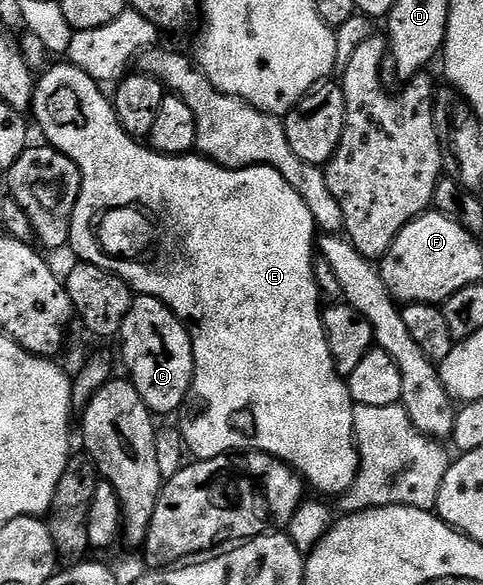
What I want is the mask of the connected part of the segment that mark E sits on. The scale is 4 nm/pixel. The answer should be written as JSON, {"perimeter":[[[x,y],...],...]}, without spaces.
{"perimeter":[[[63,64],[64,66],[49,65],[43,71],[44,75],[36,78],[36,91],[32,93],[31,113],[36,114],[36,122],[40,125],[40,130],[44,133],[43,141],[47,145],[52,146],[56,150],[62,151],[70,160],[74,160],[74,164],[80,170],[80,195],[76,201],[74,208],[74,216],[72,217],[72,227],[70,228],[70,250],[77,254],[80,262],[89,262],[98,268],[102,268],[106,272],[110,272],[114,276],[121,278],[132,291],[137,295],[145,298],[157,298],[162,304],[166,304],[166,308],[170,308],[170,312],[174,312],[174,316],[178,316],[178,320],[188,330],[188,335],[192,341],[192,351],[194,352],[194,376],[192,377],[192,389],[188,395],[186,403],[186,411],[188,415],[184,418],[184,426],[182,425],[182,433],[184,435],[184,444],[187,453],[193,459],[217,458],[220,454],[230,454],[233,452],[255,452],[258,454],[268,454],[272,458],[277,458],[280,462],[285,462],[287,466],[292,467],[309,487],[312,486],[320,494],[333,494],[339,496],[346,493],[354,484],[354,480],[358,476],[358,468],[360,467],[360,454],[356,451],[356,433],[354,432],[354,412],[352,397],[348,391],[348,383],[339,372],[334,368],[334,360],[330,356],[330,344],[326,340],[326,332],[324,331],[324,315],[322,313],[322,303],[320,293],[318,292],[318,284],[316,283],[316,273],[314,272],[314,255],[318,250],[318,227],[314,216],[310,216],[310,208],[306,208],[306,200],[302,200],[302,196],[298,196],[298,192],[294,192],[294,188],[290,188],[290,184],[286,184],[286,180],[269,166],[247,166],[241,170],[230,170],[226,166],[220,166],[216,162],[201,156],[199,153],[190,154],[160,154],[158,151],[149,148],[143,141],[131,138],[122,128],[122,124],[116,115],[116,109],[113,108],[109,95],[103,94],[101,83],[93,79],[82,68],[78,68],[71,64]]]}

